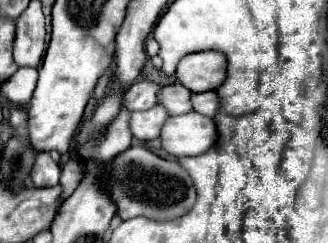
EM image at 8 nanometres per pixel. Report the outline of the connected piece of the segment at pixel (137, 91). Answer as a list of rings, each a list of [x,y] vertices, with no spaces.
[[[141,79],[141,81],[133,83],[129,93],[125,95],[127,109],[129,111],[145,111],[145,109],[155,107],[159,103],[161,89],[163,89],[163,85],[147,81],[147,79]]]

